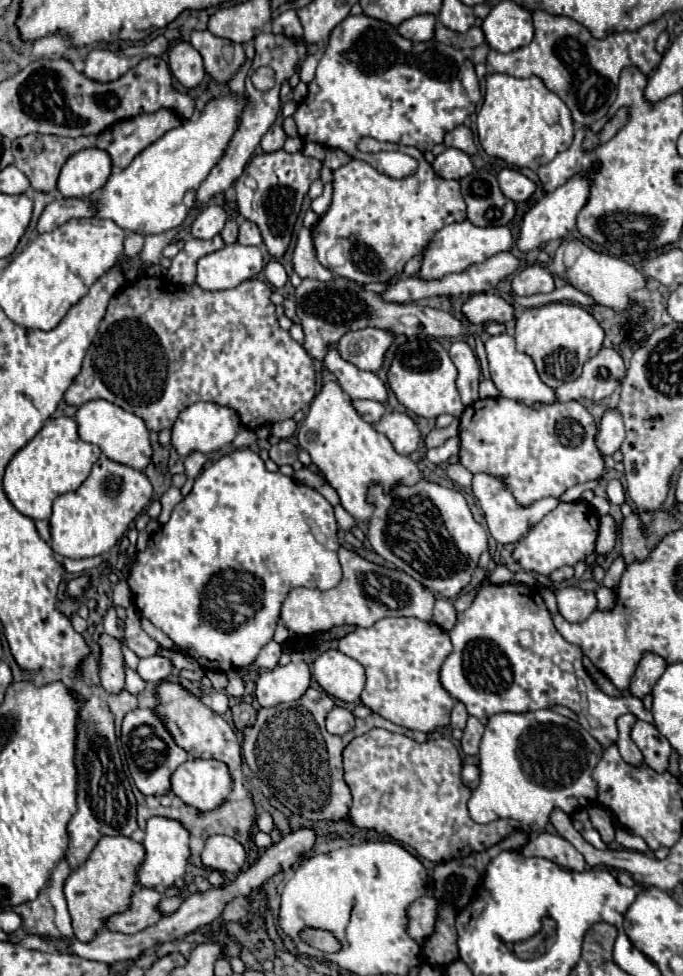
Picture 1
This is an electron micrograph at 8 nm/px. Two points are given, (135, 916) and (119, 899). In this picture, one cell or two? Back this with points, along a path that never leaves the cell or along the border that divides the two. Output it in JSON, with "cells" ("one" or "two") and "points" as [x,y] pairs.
{"cells":"two","points":[[105,929],[106,919],[128,910],[128,907],[131,906],[131,898],[135,893],[135,888],[140,885]]}

